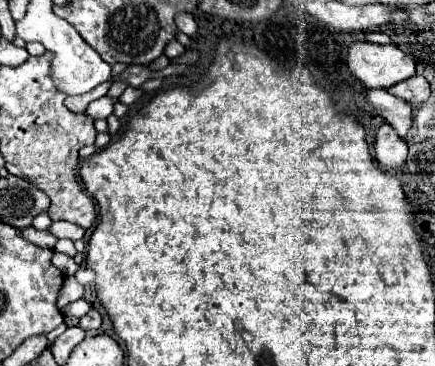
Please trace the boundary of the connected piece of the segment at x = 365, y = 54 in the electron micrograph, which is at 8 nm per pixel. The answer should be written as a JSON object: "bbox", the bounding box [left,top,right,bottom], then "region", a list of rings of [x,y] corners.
{"bbox":[349,41,415,89],"region":[[[357,41],[349,47],[349,71],[367,89],[389,89],[415,75],[415,61],[395,45],[373,45]]]}

